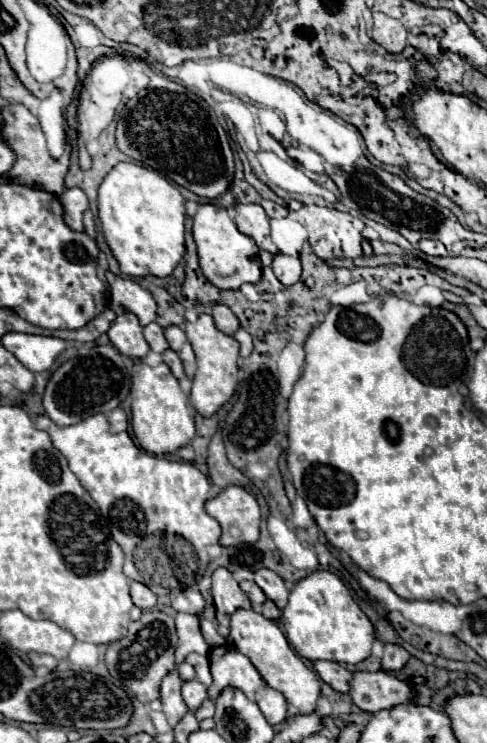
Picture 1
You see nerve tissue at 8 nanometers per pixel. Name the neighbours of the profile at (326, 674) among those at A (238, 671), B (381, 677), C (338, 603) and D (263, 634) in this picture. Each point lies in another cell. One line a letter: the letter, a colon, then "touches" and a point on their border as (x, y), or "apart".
A: apart
B: touches (348, 684)
C: touches (328, 660)
D: touches (316, 672)

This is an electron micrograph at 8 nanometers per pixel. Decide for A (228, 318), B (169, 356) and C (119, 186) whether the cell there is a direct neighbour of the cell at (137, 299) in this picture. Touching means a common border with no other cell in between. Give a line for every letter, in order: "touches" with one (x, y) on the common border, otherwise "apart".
A: apart
B: apart
C: touches (131, 277)

